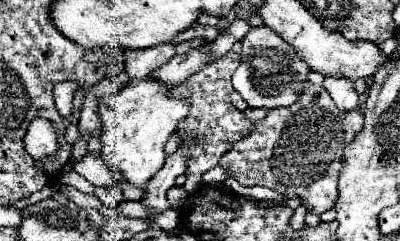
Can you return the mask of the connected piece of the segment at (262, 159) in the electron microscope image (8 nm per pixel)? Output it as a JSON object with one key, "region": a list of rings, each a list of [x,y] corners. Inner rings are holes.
{"region":[[[310,85],[302,95],[296,99],[294,105],[290,107],[280,107],[280,109],[270,109],[268,115],[254,123],[256,131],[252,131],[246,139],[234,143],[234,147],[218,161],[218,165],[228,171],[240,185],[244,187],[270,187],[286,197],[300,197],[304,207],[308,207],[312,213],[320,215],[328,209],[334,207],[338,191],[338,175],[344,163],[344,149],[348,143],[354,141],[356,133],[362,129],[364,115],[362,111],[338,111],[336,103],[330,99],[326,89],[322,85]]]}

